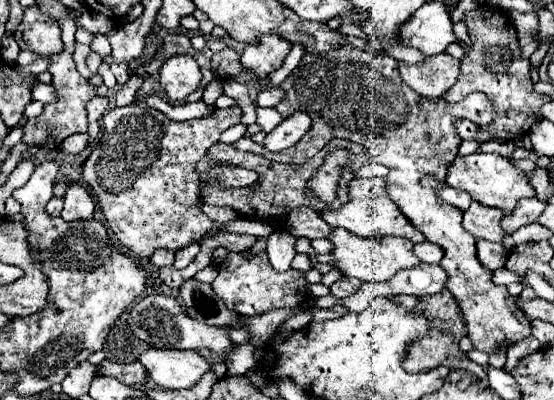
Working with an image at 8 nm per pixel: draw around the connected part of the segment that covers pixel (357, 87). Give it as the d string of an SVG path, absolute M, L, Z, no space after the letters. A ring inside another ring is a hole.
M343 44L323 54L305 54L299 66L285 78L281 90L287 94L275 106L277 112L283 118L289 118L295 112L307 112L311 116L311 130L293 148L281 152L272 153L248 136L234 143L236 149L262 155L274 162L305 164L333 138L361 144L369 162L389 168L389 178L385 180L389 198L429 242L443 248L445 254L439 266L449 276L445 288L463 312L467 338L473 342L475 350L487 354L497 352L497 344L505 338L517 342L531 334L525 314L515 304L517 298L509 296L505 286L493 284L491 272L479 264L475 238L461 228L463 212L443 202L433 188L421 186L421 178L427 174L435 176L439 182L445 180L447 164L457 156L461 144L453 126L455 120L465 118L477 124L491 122L493 108L487 96L473 92L457 104L449 104L443 98L431 100L419 96L403 84L393 58L381 52L365 52L351 44Z

